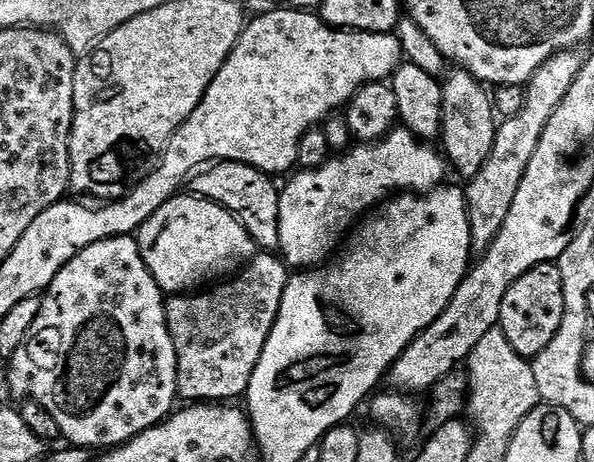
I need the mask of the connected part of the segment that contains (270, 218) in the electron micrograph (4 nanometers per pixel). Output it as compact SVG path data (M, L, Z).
M216 162L208 165L202 172L190 179L189 190L192 195L208 198L239 219L247 229L256 247L263 252L275 252L279 249L279 203L280 187L275 186L276 179L270 174L240 162Z

